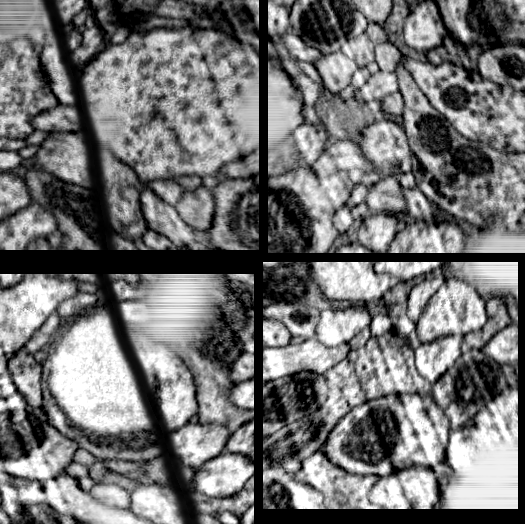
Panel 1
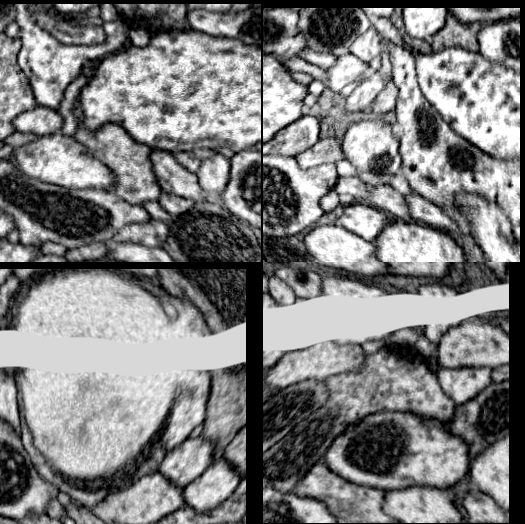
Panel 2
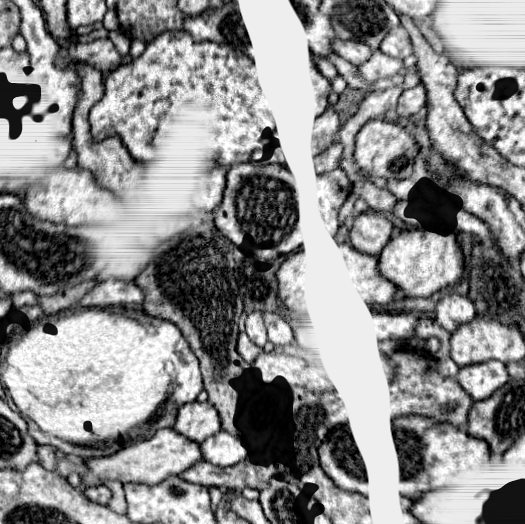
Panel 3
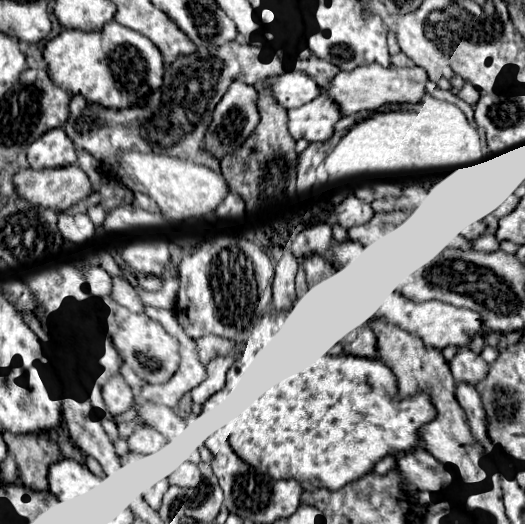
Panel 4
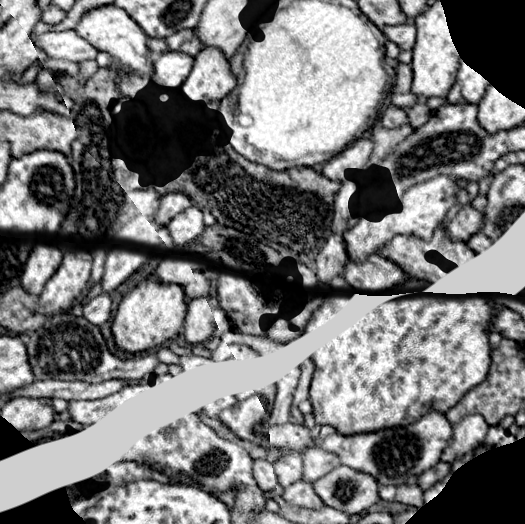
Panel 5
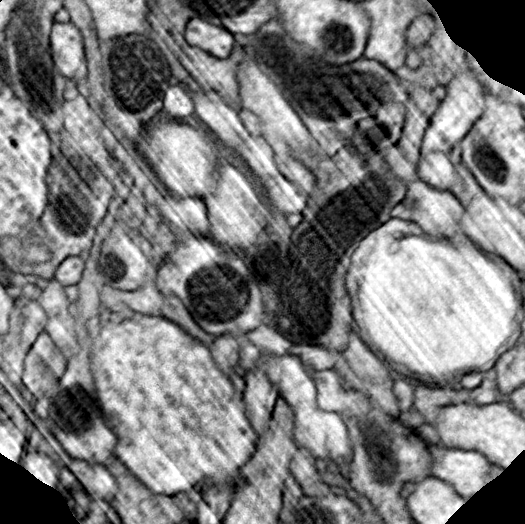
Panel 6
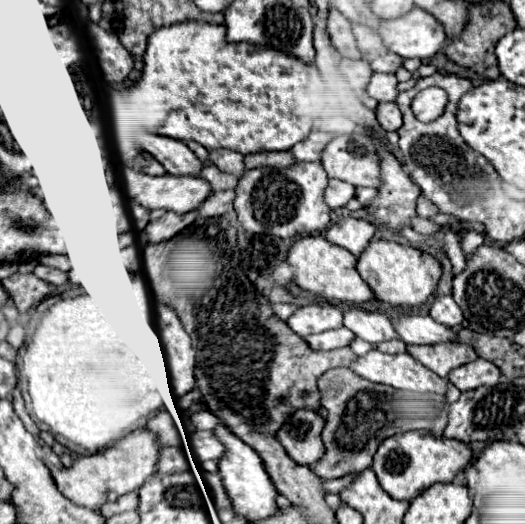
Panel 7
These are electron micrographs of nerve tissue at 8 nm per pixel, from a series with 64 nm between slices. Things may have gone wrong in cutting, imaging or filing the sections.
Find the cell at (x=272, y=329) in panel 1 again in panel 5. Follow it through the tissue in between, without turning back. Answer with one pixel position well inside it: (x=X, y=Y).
(x=187, y=225)

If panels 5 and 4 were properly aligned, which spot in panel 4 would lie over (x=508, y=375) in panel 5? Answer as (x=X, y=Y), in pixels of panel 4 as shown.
(x=369, y=499)

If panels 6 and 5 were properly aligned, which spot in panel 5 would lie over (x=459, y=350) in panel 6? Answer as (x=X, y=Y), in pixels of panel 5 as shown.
(x=357, y=60)

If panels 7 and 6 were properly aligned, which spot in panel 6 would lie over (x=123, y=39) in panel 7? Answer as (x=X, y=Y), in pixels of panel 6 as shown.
(x=192, y=510)

